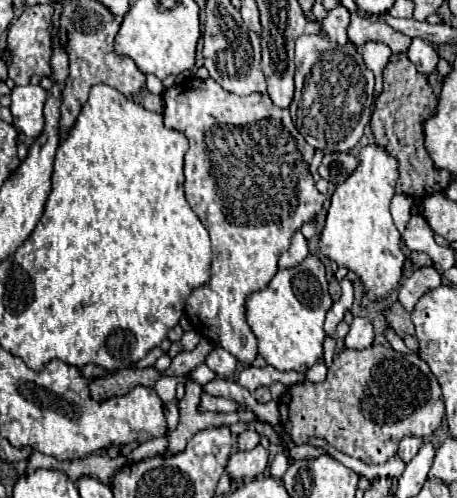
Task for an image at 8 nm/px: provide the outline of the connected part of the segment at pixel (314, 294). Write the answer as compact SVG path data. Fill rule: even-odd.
M308 254L304 262L278 270L266 288L246 298L246 318L258 338L258 354L280 372L304 372L322 356L324 316L332 306L328 292L326 268L316 254Z

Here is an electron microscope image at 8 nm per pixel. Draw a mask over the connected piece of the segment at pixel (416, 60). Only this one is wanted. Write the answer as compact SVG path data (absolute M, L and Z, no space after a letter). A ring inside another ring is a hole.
M414 38L406 56L410 58L410 62L416 66L416 70L420 70L420 74L432 74L436 70L438 64L438 52L430 42L424 42L420 38Z

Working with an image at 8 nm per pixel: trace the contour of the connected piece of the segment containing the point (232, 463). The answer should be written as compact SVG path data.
M256 446L254 450L238 450L228 460L228 474L232 478L256 478L264 474L268 468L268 450L264 446Z

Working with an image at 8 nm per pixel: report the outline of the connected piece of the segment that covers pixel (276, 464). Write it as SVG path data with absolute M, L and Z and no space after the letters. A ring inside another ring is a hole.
M278 452L276 456L274 456L274 460L272 460L272 464L270 464L270 476L272 478L276 478L278 482L282 480L282 476L284 476L284 472L286 472L286 468L288 468L288 460L290 460L290 456L288 456L288 452Z

